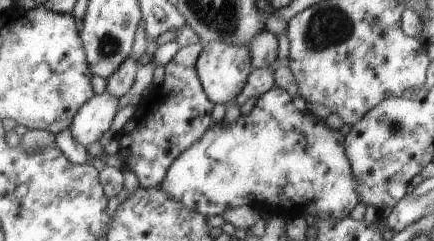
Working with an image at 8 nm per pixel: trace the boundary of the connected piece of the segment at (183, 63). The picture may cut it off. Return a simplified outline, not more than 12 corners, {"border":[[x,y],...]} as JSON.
{"border":[[182,48],[115,129],[140,187],[155,187],[212,125],[215,107]]}

